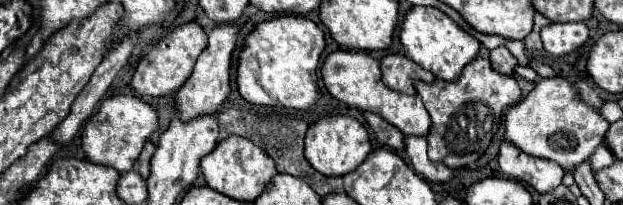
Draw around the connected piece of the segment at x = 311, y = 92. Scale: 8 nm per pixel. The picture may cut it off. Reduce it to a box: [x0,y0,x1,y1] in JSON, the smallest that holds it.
[239,16,325,110]

